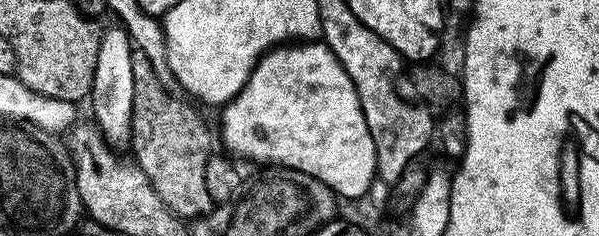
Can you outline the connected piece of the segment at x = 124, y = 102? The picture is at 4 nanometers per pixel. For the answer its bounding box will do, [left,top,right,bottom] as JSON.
[92,25,135,144]

